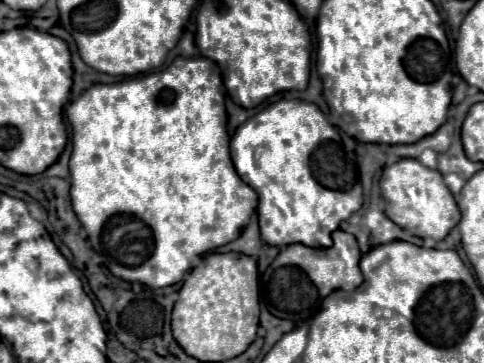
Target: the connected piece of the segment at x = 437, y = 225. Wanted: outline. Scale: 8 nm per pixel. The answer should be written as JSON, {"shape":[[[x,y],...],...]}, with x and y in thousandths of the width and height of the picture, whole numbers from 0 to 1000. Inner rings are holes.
{"shape":[[[826,435],[810,457],[798,457],[785,490],[785,523],[806,556],[798,562],[798,595],[835,634],[868,634],[872,650],[913,661],[950,612],[950,579],[934,529],[917,507],[913,479],[880,463],[855,435]]]}

